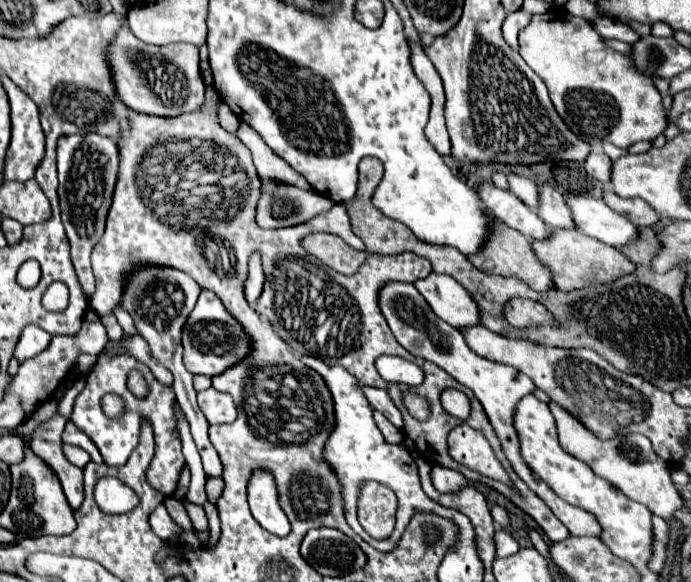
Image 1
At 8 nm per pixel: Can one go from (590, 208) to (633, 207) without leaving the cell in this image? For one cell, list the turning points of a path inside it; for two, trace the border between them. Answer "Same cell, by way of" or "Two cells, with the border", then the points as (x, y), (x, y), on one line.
Two cells, with the border (603, 199), (603, 202), (609, 208), (612, 208), (615, 212), (627, 215), (628, 219), (633, 221), (633, 224), (640, 227)

